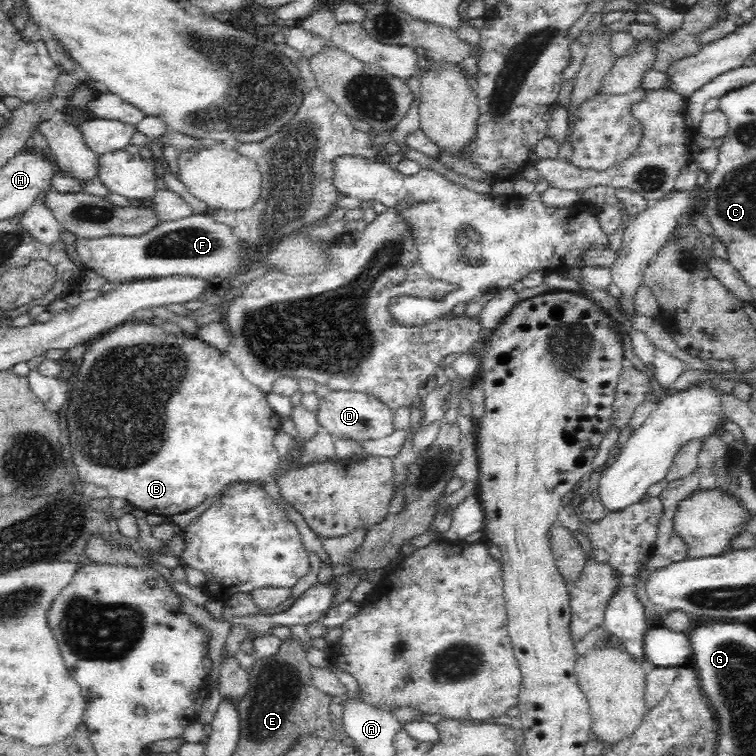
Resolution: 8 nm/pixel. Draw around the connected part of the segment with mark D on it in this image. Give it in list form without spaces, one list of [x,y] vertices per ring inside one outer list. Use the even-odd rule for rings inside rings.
[[[330,391],[320,398],[317,412],[319,425],[334,437],[351,440],[378,440],[394,432],[394,410],[378,397],[360,392]]]

